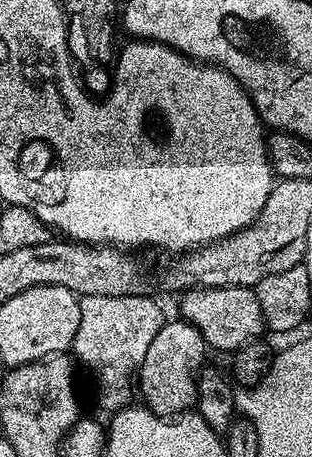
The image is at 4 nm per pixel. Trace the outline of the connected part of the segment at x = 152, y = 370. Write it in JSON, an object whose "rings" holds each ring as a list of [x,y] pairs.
{"rings":[[[183,318],[169,319],[149,345],[136,378],[146,408],[162,417],[177,416],[197,405],[198,374],[206,364],[208,347],[197,326]]]}

